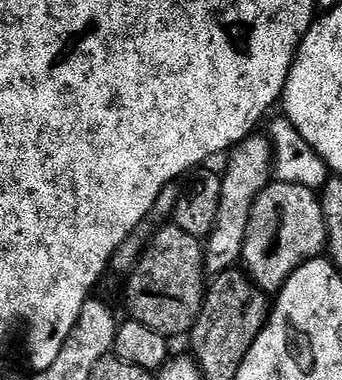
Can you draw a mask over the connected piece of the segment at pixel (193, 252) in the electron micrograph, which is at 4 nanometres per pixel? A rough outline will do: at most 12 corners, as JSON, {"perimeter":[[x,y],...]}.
{"perimeter":[[164,228],[128,283],[131,318],[187,336],[204,312],[205,244]]}

